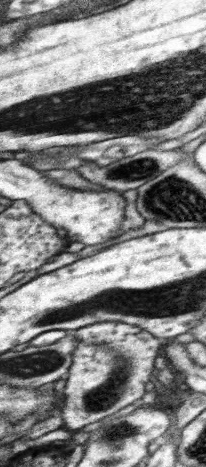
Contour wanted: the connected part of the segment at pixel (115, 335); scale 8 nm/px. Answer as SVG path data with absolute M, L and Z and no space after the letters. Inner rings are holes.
M111 320L83 326L67 334L73 334L78 339L78 346L64 388L66 402L61 417L65 430L81 430L89 424L103 421L136 400L140 401L145 392L144 385L154 368L154 358L161 352L162 340L137 326Z

